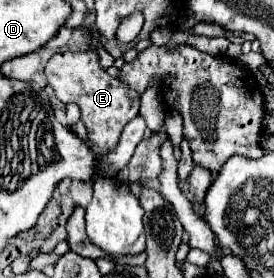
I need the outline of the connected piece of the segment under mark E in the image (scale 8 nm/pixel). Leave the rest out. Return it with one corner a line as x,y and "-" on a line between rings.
59,52
47,62
45,76
61,102
73,102
81,108
81,120
87,126
87,138
97,146
97,150
115,150
125,124
131,122
139,112
139,94
119,78
109,76
99,66
97,52

